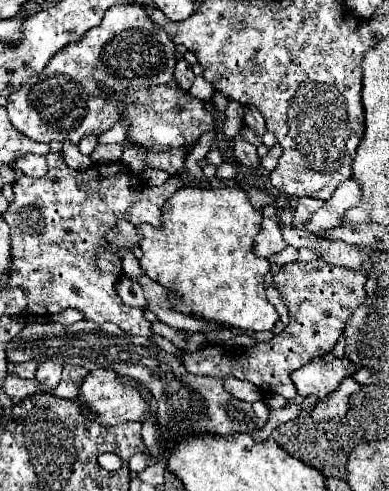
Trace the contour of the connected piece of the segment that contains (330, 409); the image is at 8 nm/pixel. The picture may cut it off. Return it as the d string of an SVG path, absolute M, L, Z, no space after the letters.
M346 378L340 388L328 396L328 400L322 400L314 406L310 412L312 418L316 420L332 420L332 418L344 418L346 412L350 410L350 396L356 394L362 386L354 378Z

